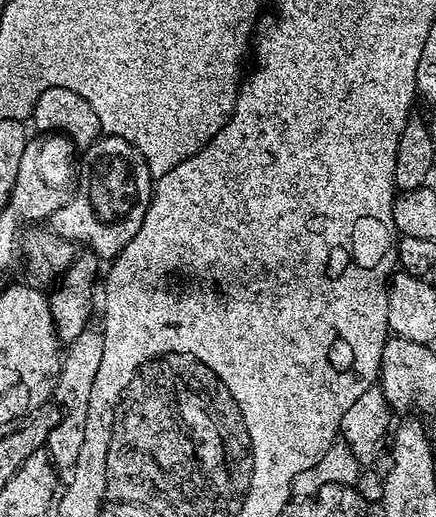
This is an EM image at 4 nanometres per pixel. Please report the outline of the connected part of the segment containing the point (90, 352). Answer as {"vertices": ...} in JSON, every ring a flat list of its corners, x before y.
{"vertices":[[89,327,70,343,63,354,60,364,60,375,53,391,53,402,60,405,60,423,53,427,46,441,46,450,53,464,65,471,75,466,78,453,81,452,82,442,85,441,85,421,89,415,89,401,94,378,102,361,103,334]]}

